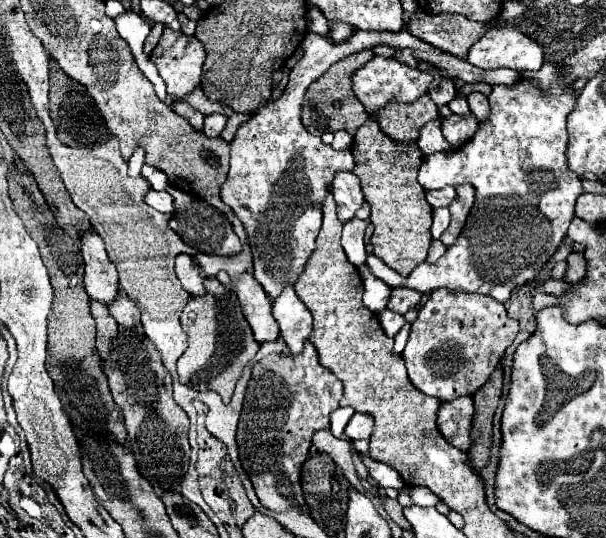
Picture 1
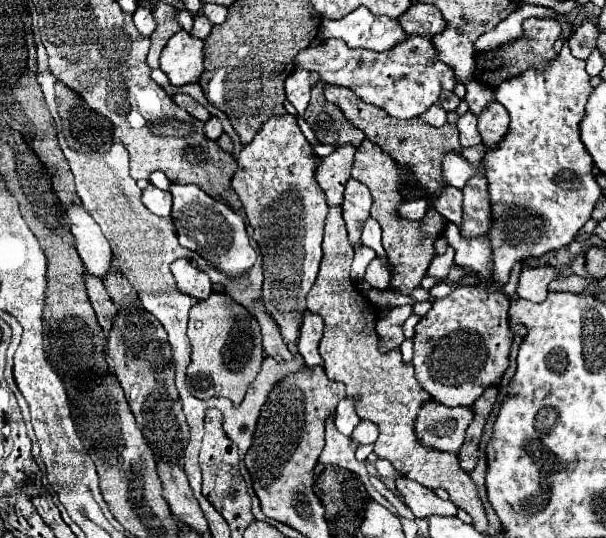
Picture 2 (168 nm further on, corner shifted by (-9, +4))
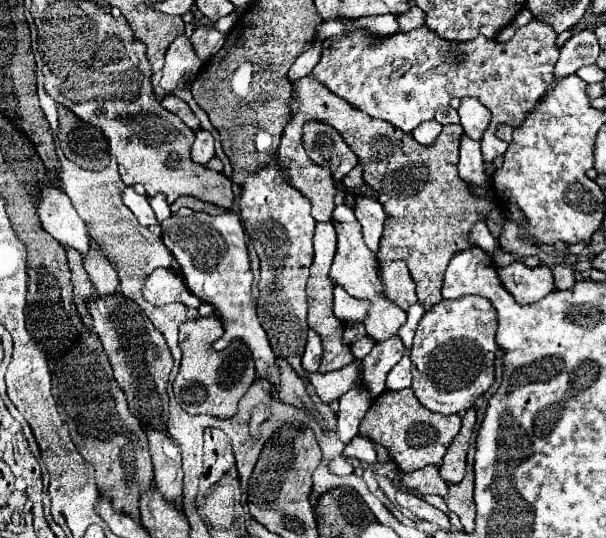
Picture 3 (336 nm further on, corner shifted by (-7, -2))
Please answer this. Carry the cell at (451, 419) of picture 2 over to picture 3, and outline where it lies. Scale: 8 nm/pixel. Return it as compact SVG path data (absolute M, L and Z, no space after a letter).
M405 388L399 392L385 390L377 398L373 398L371 408L359 426L359 434L367 436L375 444L385 446L389 458L397 464L397 470L407 474L429 464L439 466L451 440L457 436L459 428L461 428L461 418L457 414L443 416L443 414L429 412L413 396L413 390Z

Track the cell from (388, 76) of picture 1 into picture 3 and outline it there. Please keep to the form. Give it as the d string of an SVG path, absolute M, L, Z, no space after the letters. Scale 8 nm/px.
M539 20L515 30L509 42L497 42L477 36L467 42L451 42L439 38L427 26L409 32L395 32L391 38L375 38L357 30L355 34L339 34L323 40L319 64L313 76L333 94L351 106L413 132L421 122L433 120L439 106L449 106L451 98L477 98L491 112L491 130L501 124L521 126L553 82L553 66L559 58L555 48L557 32Z

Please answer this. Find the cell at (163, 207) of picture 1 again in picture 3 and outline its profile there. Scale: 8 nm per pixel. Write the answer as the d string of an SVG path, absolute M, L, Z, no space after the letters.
M125 186L121 198L123 198L123 204L135 214L135 218L137 218L137 222L139 222L141 226L157 224L157 218L155 218L155 214L153 214L151 206L149 206L147 196L141 196L141 194L137 194L131 186Z

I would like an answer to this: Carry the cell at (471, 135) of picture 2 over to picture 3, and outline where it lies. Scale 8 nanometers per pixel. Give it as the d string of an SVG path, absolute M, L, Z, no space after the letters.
M463 134L461 138L461 160L459 160L459 176L467 184L475 186L491 186L491 176L483 170L483 154L481 144Z

